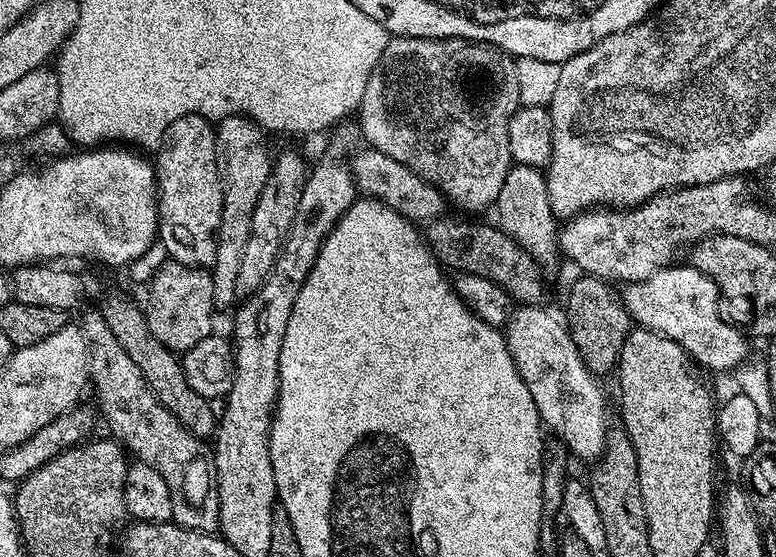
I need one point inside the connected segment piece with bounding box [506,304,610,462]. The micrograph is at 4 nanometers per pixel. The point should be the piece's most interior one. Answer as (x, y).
(570, 403)

